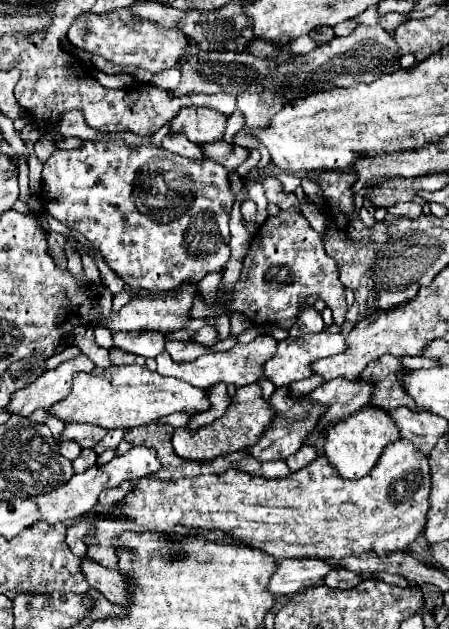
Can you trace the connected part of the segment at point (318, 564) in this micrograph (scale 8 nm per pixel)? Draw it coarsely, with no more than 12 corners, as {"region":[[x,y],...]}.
{"region":[[284,559],[268,583],[272,595],[294,595],[322,583],[332,565]]}

